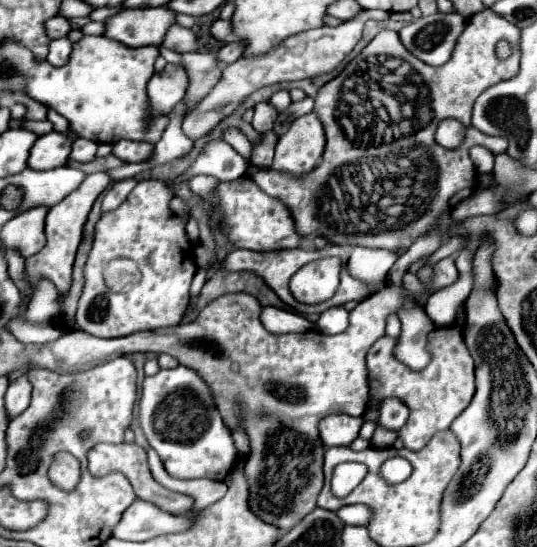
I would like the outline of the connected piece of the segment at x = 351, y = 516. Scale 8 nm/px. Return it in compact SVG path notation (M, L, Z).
M345 505L336 514L345 525L367 525L371 517L371 511L365 505Z

